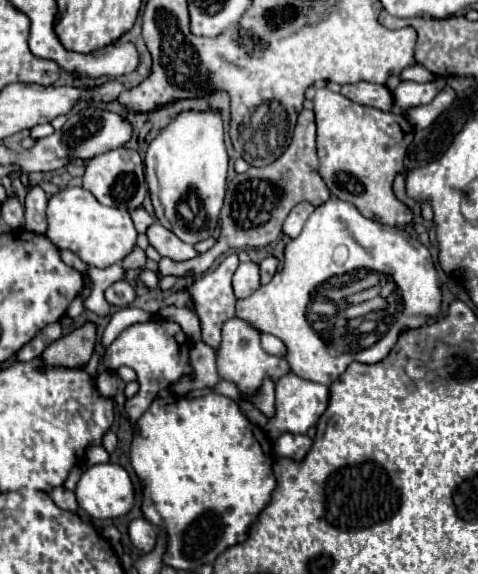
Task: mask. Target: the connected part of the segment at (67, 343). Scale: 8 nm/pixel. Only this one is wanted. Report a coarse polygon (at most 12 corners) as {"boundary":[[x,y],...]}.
{"boundary":[[93,322],[51,342],[43,352],[47,366],[81,368],[97,338]]}

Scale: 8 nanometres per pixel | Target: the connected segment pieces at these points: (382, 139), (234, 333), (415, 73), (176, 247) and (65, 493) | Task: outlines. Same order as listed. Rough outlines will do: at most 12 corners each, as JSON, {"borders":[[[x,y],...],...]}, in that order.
{"borders":[[[317,90],[319,174],[375,222],[407,226],[391,190],[405,116]],[[241,318],[223,324],[217,374],[241,396],[291,372]],[[413,64],[401,72],[401,80],[429,82],[427,68]],[[153,222],[149,244],[171,260],[189,260],[199,254],[171,230]],[[63,486],[51,492],[53,502],[69,512],[77,510],[75,494]]]}

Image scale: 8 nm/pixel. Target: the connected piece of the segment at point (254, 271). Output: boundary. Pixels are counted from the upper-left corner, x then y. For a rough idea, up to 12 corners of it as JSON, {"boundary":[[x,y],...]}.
{"boundary":[[239,264],[233,274],[237,298],[251,296],[259,284],[259,266]]}

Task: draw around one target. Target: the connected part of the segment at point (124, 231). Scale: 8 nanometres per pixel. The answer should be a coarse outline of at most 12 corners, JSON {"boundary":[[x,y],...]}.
{"boundary":[[81,186],[49,198],[47,238],[87,266],[135,248],[129,212]]}

